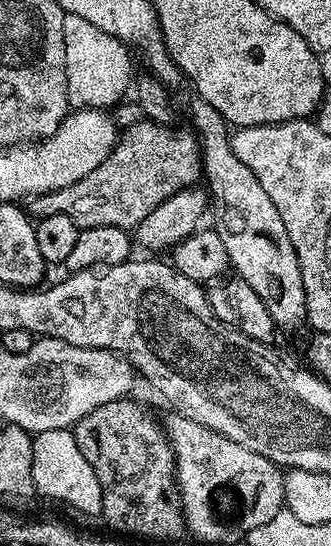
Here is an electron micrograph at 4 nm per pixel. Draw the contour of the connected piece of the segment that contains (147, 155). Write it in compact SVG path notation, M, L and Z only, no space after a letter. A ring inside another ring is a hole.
M139 119L136 125L122 130L116 140L115 150L102 161L85 179L77 179L69 187L61 187L52 193L40 193L38 197L30 198L29 213L32 218L38 219L49 215L69 215L79 225L80 229L89 227L121 227L128 231L140 225L165 199L177 195L182 189L190 189L200 180L203 173L203 158L199 139L194 132L178 133L171 125L159 125L150 119Z

